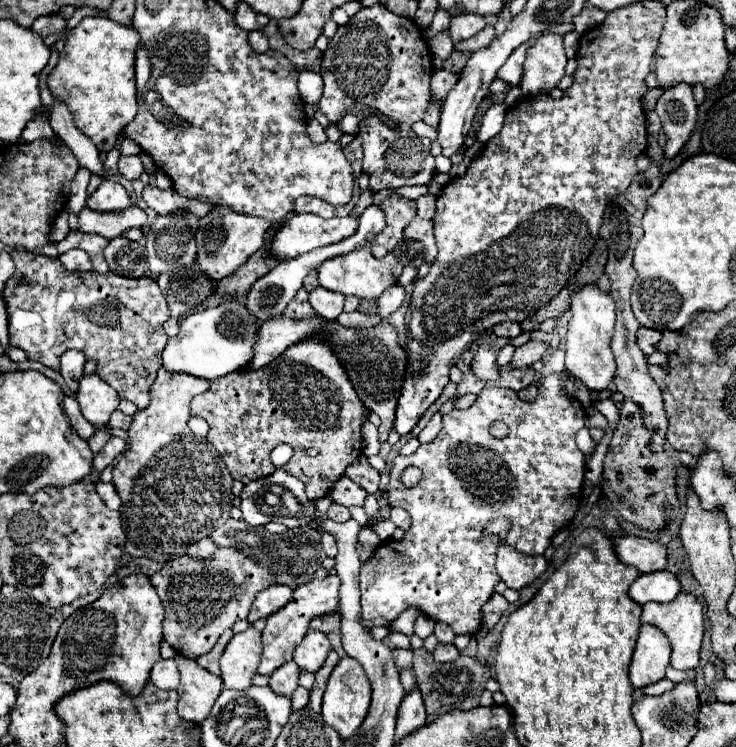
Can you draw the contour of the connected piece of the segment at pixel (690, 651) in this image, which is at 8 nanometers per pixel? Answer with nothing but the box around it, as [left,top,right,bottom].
[642,592,704,670]

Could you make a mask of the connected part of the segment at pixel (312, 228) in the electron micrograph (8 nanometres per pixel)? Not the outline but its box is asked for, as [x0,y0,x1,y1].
[270,214,358,260]

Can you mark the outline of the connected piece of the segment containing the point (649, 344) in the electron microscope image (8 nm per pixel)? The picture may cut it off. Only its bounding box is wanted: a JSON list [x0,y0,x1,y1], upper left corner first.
[636,328,662,356]

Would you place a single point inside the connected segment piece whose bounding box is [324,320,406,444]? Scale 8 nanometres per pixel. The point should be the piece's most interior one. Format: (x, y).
(375, 362)

